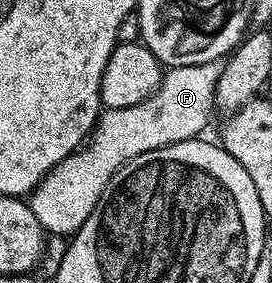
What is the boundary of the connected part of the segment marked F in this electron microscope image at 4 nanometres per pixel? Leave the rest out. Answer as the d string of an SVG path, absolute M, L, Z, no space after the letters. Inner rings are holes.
M205 62L204 64L188 64L187 66L172 66L163 73L162 82L152 96L148 96L140 104L132 104L132 108L103 109L98 115L98 123L90 131L85 143L78 147L60 164L56 164L46 174L46 179L29 195L28 201L36 220L40 220L42 229L47 235L72 236L92 216L108 180L128 160L140 156L144 152L152 152L156 148L171 146L189 138L197 138L203 132L210 112L215 111L214 93L220 80L222 62Z

